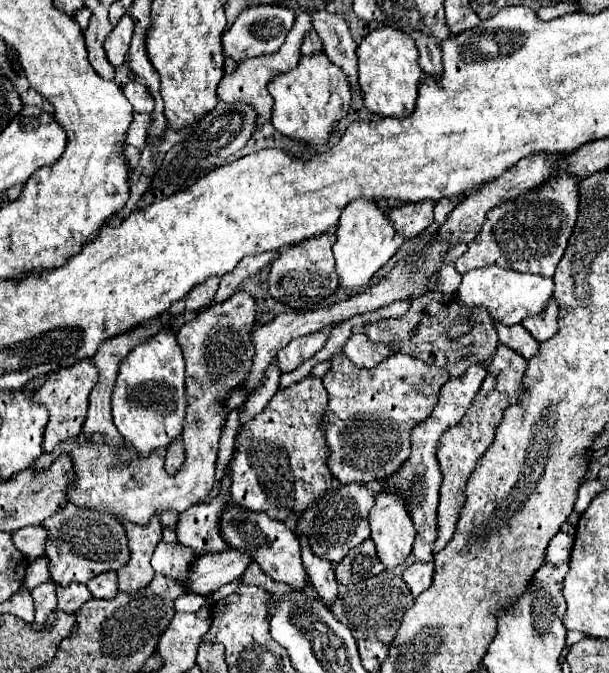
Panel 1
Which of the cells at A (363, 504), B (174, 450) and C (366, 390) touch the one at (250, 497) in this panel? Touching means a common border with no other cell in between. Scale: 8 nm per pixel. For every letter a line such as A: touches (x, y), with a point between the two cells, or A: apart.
A: touches (318, 498)
B: apart
C: touches (322, 430)

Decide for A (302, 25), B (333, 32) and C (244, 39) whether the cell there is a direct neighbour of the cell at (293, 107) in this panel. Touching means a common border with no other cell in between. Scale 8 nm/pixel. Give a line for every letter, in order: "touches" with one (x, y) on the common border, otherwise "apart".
A: touches (270, 80)
B: touches (340, 68)
C: apart

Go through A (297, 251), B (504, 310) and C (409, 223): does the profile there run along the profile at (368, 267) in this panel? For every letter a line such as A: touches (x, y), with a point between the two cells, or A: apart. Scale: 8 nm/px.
A: touches (334, 258)
B: apart
C: touches (399, 233)

